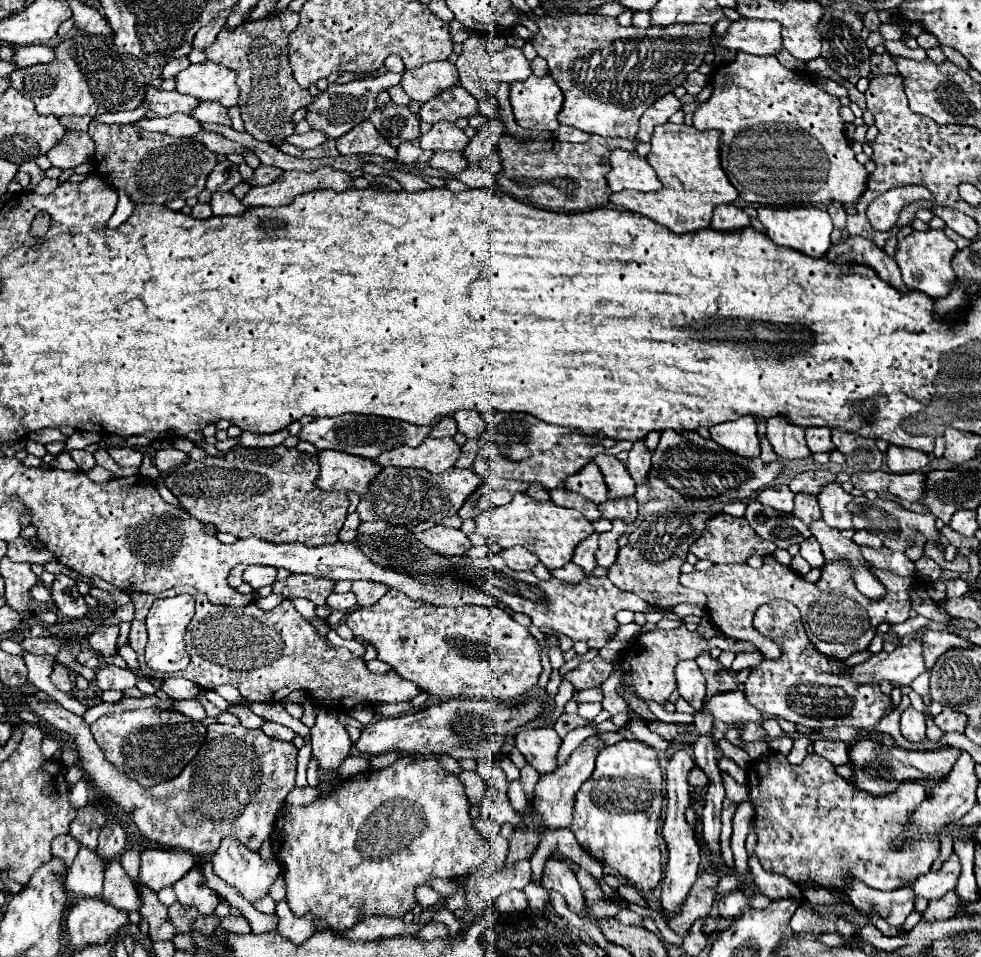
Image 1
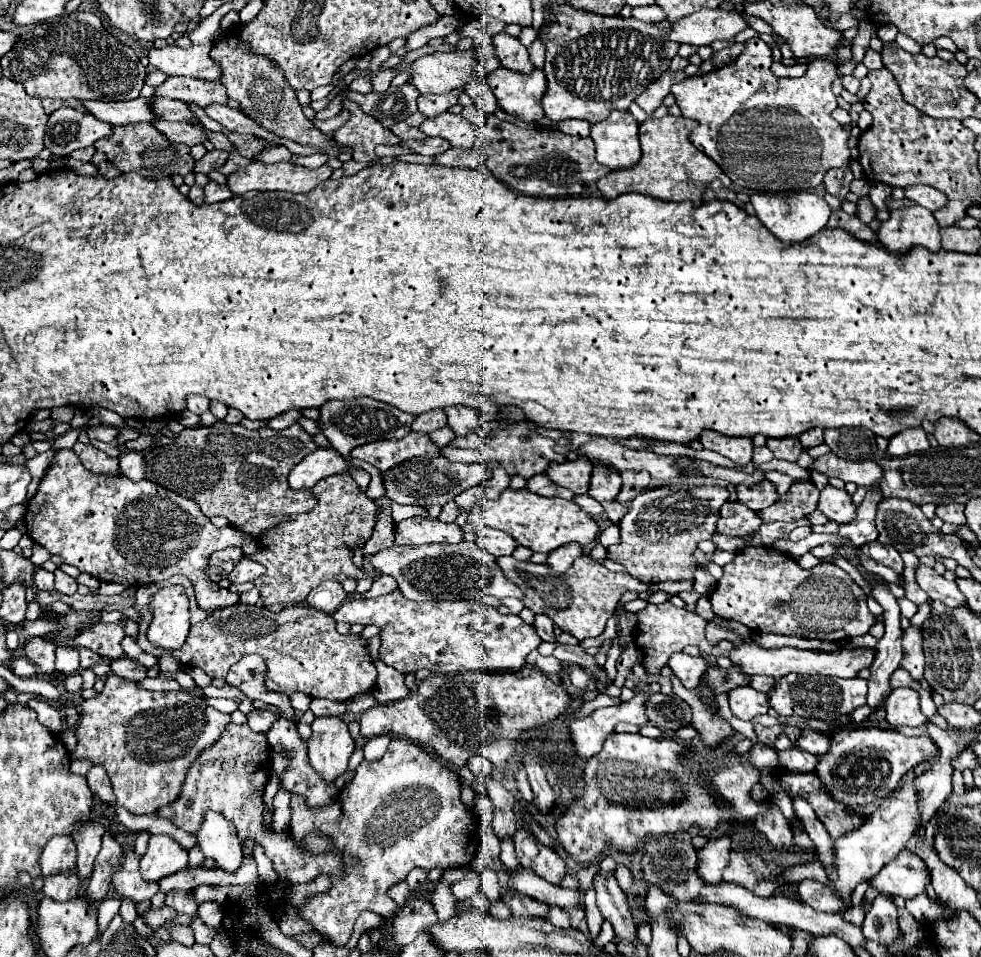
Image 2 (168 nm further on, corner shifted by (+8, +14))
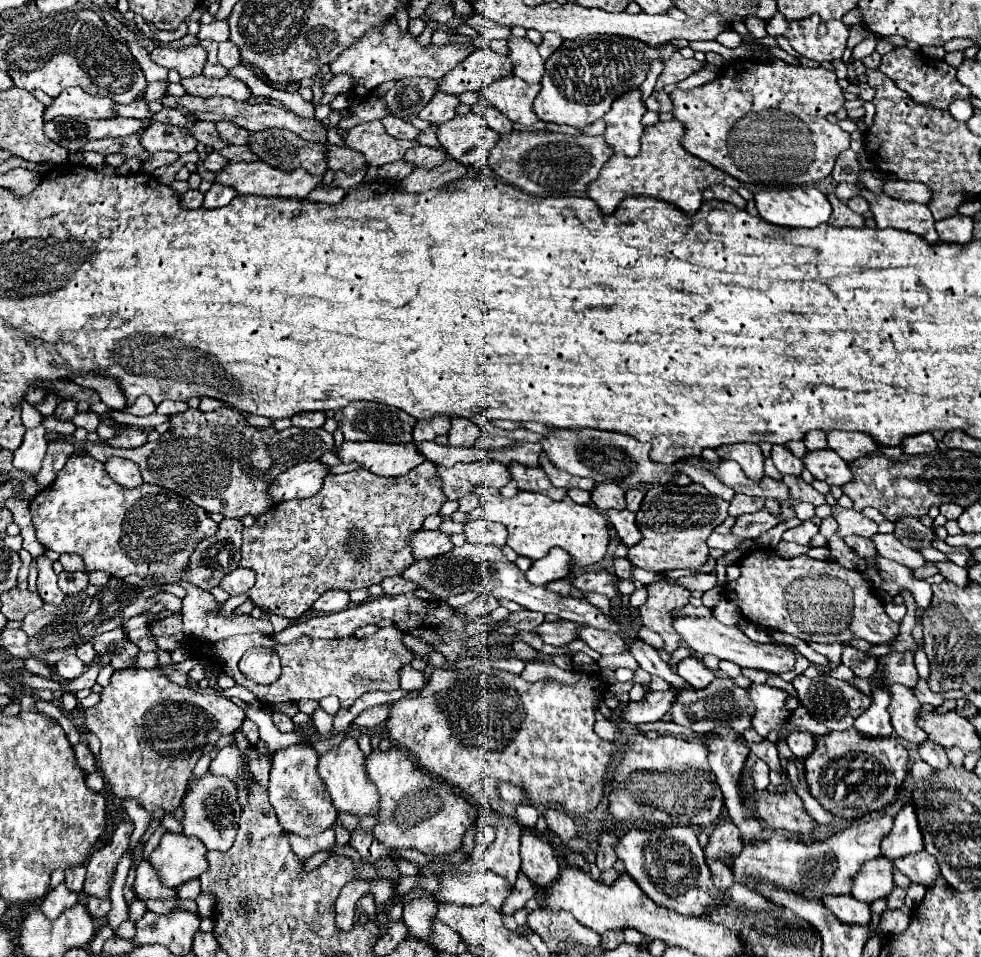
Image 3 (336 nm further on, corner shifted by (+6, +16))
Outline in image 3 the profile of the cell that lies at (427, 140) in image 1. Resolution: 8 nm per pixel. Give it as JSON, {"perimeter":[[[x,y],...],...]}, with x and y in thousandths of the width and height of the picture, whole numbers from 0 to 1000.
{"perimeter":[[[478,117],[476,121],[464,121],[462,125],[458,125],[458,127],[454,127],[454,130],[448,132],[448,148],[450,148],[450,153],[456,157],[456,161],[460,165],[468,167],[474,173],[474,182],[476,181],[475,173],[480,173],[485,170],[491,175],[496,171],[498,159],[507,150],[507,146],[509,146],[509,140],[503,138],[503,134],[498,134],[498,130],[494,130],[492,121],[488,121],[486,117]]]}

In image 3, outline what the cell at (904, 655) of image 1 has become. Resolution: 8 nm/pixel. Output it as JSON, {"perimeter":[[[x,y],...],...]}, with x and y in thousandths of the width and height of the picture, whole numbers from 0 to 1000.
{"perimeter":[[[694,644],[686,648],[688,660],[694,665],[694,669],[708,681],[708,683],[727,683],[733,690],[745,690],[753,694],[755,698],[776,698],[788,704],[804,702],[810,696],[810,685],[806,679],[786,673],[772,673],[764,669],[751,654],[739,654],[731,646],[708,646],[708,644]]]}

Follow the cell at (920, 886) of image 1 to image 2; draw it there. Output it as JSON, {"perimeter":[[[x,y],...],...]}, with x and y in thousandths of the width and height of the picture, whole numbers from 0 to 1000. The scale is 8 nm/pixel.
{"perimeter":[[[920,888],[904,905],[900,905],[900,909],[888,922],[888,926],[892,926],[898,934],[918,936],[923,940],[943,932],[947,924],[949,909],[935,892],[929,892],[927,888]]]}

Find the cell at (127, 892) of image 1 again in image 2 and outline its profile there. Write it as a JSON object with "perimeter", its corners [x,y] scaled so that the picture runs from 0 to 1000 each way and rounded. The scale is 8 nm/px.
{"perimeter":[[[134,888],[127,890],[125,903],[115,913],[113,924],[123,938],[134,938],[138,943],[154,940],[162,932],[162,926],[160,926],[160,922],[148,922],[144,917],[140,905],[142,905],[142,894]]]}

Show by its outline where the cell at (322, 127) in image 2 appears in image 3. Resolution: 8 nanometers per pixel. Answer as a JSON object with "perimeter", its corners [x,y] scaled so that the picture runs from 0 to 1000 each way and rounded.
{"perimeter":[[[382,100],[364,104],[364,107],[360,109],[360,117],[362,117],[362,119],[360,119],[358,123],[350,123],[350,125],[346,127],[348,134],[356,136],[356,134],[360,134],[360,132],[366,130],[366,127],[380,127],[380,125],[388,125],[388,123],[392,123],[392,121],[399,119],[397,113],[394,113],[388,104],[384,104]]]}

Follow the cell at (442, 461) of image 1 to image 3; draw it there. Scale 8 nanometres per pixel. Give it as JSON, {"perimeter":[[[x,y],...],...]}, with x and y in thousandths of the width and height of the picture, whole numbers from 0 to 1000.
{"perimeter":[[[352,460],[344,472],[352,485],[364,483],[384,497],[411,497],[433,479],[423,464],[392,464],[392,462],[356,462]]]}

